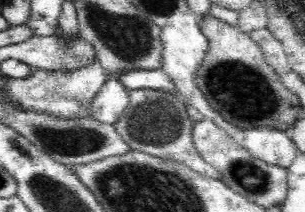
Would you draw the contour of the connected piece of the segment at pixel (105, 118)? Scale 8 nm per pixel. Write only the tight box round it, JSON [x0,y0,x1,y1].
[93,79,129,126]

